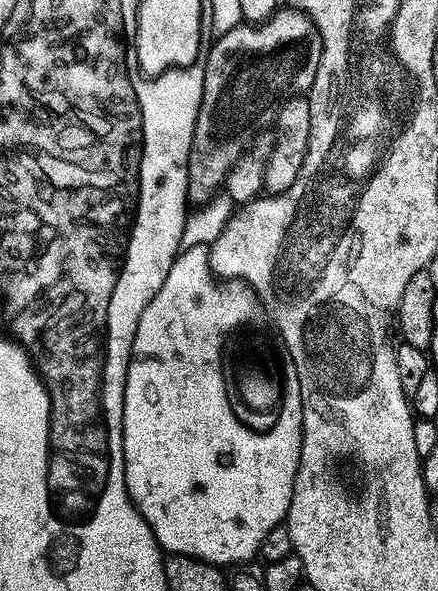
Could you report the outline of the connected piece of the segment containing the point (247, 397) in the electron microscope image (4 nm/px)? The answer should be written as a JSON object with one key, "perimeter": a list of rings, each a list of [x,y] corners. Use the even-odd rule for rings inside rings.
{"perimeter":[[[208,247],[181,249],[162,288],[158,288],[154,300],[150,300],[150,304],[142,312],[142,320],[138,322],[138,332],[132,345],[132,361],[128,363],[126,372],[121,436],[127,496],[156,538],[161,551],[169,555],[181,554],[186,558],[201,558],[202,561],[211,562],[221,568],[251,563],[248,561],[252,557],[255,559],[260,553],[262,536],[266,536],[270,528],[281,525],[287,519],[292,499],[292,477],[296,473],[296,464],[300,457],[300,414],[272,414],[272,406],[280,406],[280,398],[284,398],[284,394],[280,394],[280,386],[276,386],[276,382],[252,382],[252,378],[232,378],[232,370],[224,366],[224,350],[220,350],[220,346],[224,346],[224,334],[228,334],[228,330],[232,330],[236,322],[248,322],[248,310],[252,310],[255,298],[255,294],[244,283],[217,280],[214,277],[208,263]],[[240,418],[244,418],[244,422],[252,422],[252,426],[240,426]]]}

